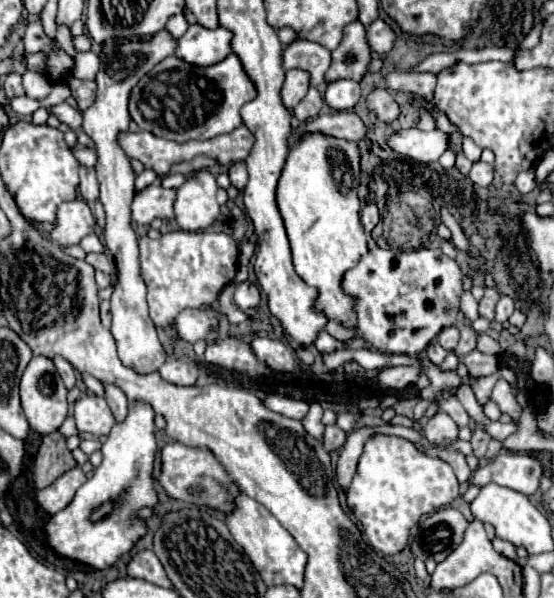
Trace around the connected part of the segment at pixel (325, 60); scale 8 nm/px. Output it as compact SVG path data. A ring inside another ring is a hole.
M296 39L284 49L284 69L304 69L310 73L310 85L318 87L330 67L330 51L320 43Z

